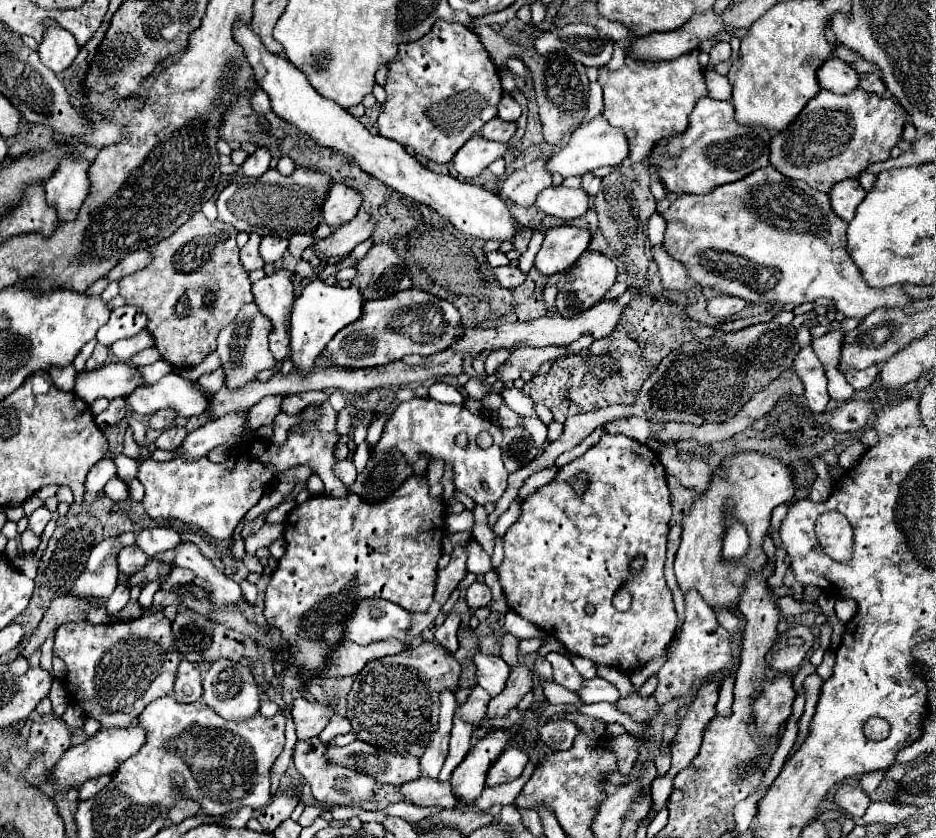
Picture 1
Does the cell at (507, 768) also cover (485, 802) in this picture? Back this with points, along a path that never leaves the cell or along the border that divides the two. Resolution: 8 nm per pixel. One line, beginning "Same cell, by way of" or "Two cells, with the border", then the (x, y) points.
Two cells, with the border (484, 787), (496, 787), (497, 785), (514, 781), (517, 777), (521, 776), (525, 765), (530, 761)

